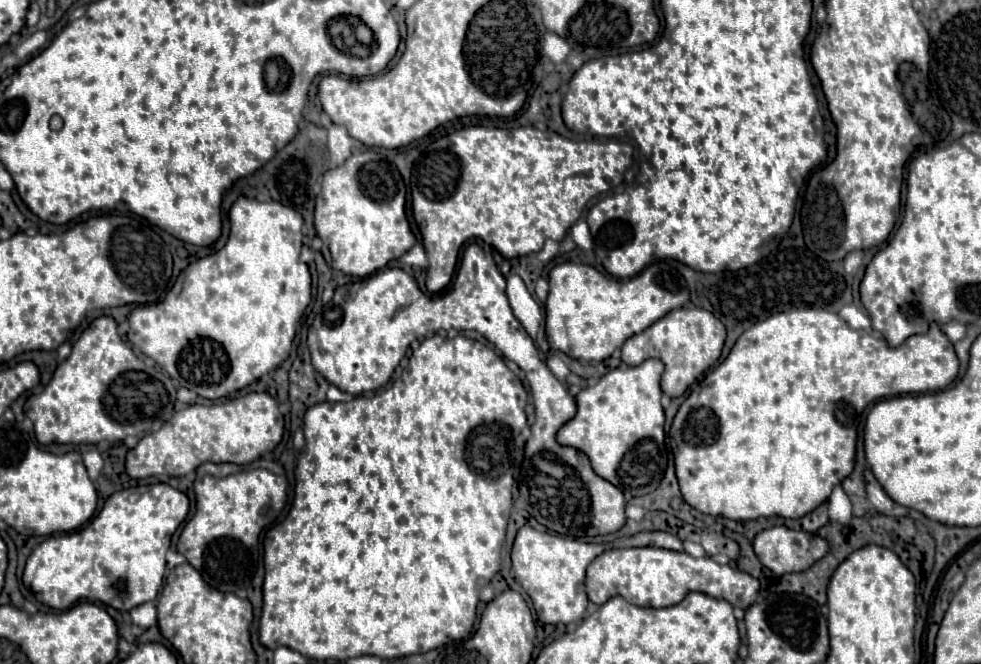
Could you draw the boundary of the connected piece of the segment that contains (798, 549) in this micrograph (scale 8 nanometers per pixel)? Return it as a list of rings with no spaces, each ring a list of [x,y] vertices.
[[[773,526],[773,528],[759,532],[753,538],[753,548],[755,548],[755,554],[761,560],[761,564],[779,576],[787,574],[787,572],[803,572],[813,562],[817,562],[819,558],[823,558],[829,552],[829,544],[821,536],[817,536],[813,532],[797,532],[787,526]]]

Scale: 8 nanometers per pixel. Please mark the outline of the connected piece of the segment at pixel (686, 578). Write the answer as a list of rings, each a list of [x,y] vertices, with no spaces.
[[[615,548],[599,554],[587,568],[587,596],[595,604],[605,604],[611,596],[623,596],[635,606],[665,608],[679,604],[689,592],[705,592],[713,598],[721,598],[739,608],[749,608],[759,592],[759,582],[743,570],[735,570],[729,564],[721,566],[709,556],[693,558],[687,552],[675,552],[665,548]]]

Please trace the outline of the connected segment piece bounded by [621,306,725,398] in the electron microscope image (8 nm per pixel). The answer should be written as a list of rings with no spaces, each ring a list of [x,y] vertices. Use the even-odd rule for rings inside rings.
[[[677,308],[653,322],[643,332],[631,336],[621,346],[621,360],[629,366],[639,366],[647,358],[657,358],[665,364],[663,392],[677,398],[681,396],[705,370],[709,370],[721,356],[725,342],[725,326],[709,310],[703,308]]]

